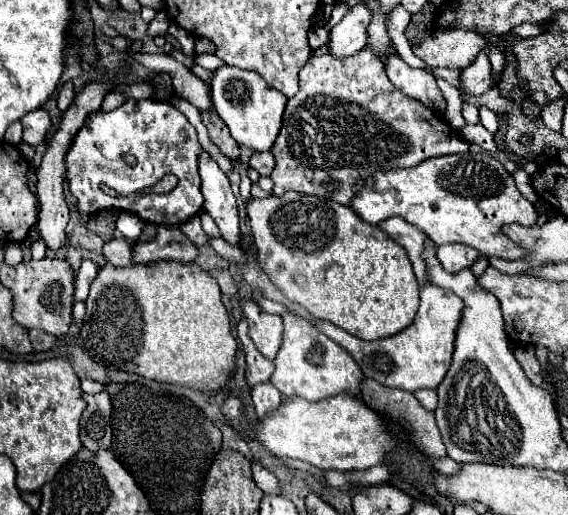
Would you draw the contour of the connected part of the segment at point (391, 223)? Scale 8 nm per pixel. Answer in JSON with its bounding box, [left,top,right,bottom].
[380,218,428,284]

